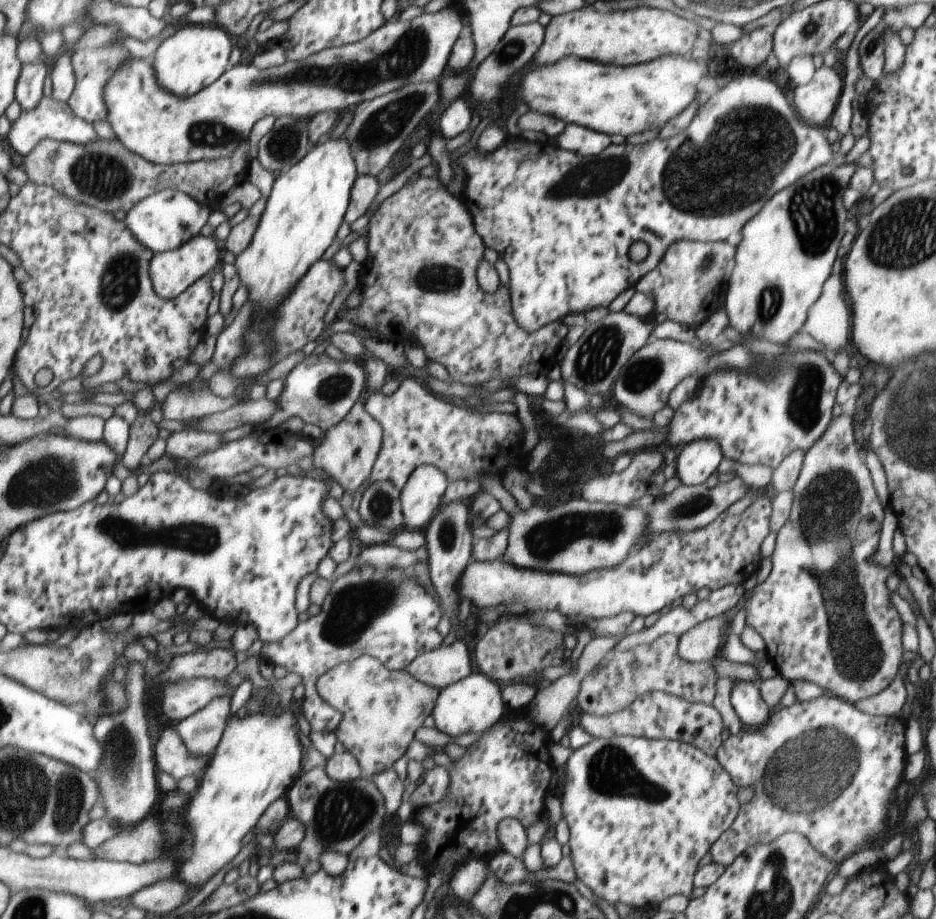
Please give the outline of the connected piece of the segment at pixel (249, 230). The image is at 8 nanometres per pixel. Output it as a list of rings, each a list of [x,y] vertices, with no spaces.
[[[263,196],[258,201],[258,204],[254,208],[251,208],[249,217],[232,228],[231,234],[227,239],[226,250],[238,257],[252,246],[254,236],[256,236],[256,232],[260,228],[260,222],[262,222],[262,216],[264,216],[268,203],[269,198]]]

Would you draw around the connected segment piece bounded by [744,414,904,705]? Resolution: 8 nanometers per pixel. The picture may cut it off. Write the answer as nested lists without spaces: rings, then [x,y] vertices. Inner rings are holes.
[[[838,414],[835,420],[828,424],[827,432],[824,432],[823,437],[804,453],[802,468],[792,490],[792,494],[794,494],[792,496],[792,510],[788,520],[778,531],[775,548],[771,555],[772,570],[762,584],[758,584],[752,589],[750,596],[746,598],[746,604],[744,604],[745,624],[748,624],[750,628],[754,628],[762,636],[766,645],[768,660],[777,667],[780,675],[786,677],[790,683],[792,680],[814,682],[814,684],[823,688],[827,695],[840,698],[840,700],[851,705],[855,705],[860,700],[885,693],[885,688],[888,688],[892,680],[896,678],[896,672],[898,672],[898,666],[900,666],[900,660],[902,660],[902,654],[904,654],[904,650],[902,650],[902,626],[904,626],[904,623],[900,619],[898,610],[890,602],[892,592],[886,586],[888,567],[884,568],[884,566],[874,564],[870,560],[874,556],[876,548],[878,548],[880,526],[882,526],[882,520],[884,520],[884,508],[882,508],[882,502],[880,502],[880,498],[874,490],[870,470],[862,462],[860,452],[856,448],[854,430],[852,430],[854,428],[852,426],[853,421],[852,418],[846,418],[846,416]]]

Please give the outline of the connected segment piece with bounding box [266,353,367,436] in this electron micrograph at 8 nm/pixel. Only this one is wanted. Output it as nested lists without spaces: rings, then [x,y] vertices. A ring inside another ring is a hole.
[[[328,354],[309,356],[296,366],[296,370],[286,379],[286,385],[280,400],[280,408],[268,420],[266,426],[281,427],[290,418],[299,416],[306,423],[313,423],[324,430],[324,436],[338,424],[348,418],[351,408],[355,406],[362,388],[367,390],[366,372],[362,362],[356,359],[338,360]]]

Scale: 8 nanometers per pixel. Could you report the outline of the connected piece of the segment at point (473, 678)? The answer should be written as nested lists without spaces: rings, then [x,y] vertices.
[[[474,672],[466,678],[439,690],[434,710],[430,716],[434,719],[434,728],[448,734],[448,736],[462,736],[466,732],[480,734],[490,728],[504,714],[504,700],[502,688],[495,680],[490,680],[484,673]]]

